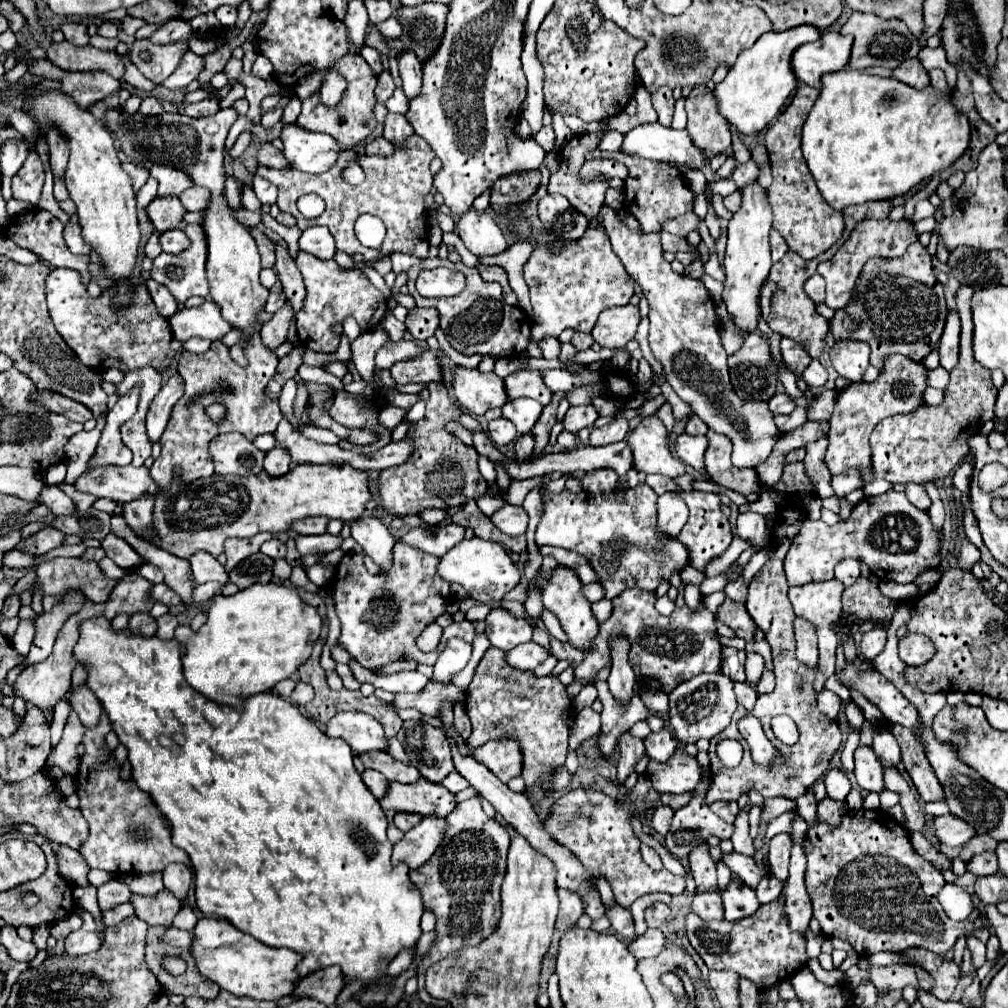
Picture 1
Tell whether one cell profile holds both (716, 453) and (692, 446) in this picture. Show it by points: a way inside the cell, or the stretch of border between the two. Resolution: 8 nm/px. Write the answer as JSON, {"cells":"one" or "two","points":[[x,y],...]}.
{"cells":"two","points":[[706,436],[708,448],[706,449],[706,452],[703,456],[703,466],[706,470],[706,473],[709,475],[708,479]]}

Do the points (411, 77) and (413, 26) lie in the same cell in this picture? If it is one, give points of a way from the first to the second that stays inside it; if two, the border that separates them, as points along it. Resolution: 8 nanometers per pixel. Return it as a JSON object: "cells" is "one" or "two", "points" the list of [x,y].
{"cells":"two","points":[[396,54],[401,50],[412,50],[418,56],[418,59],[422,62]]}

